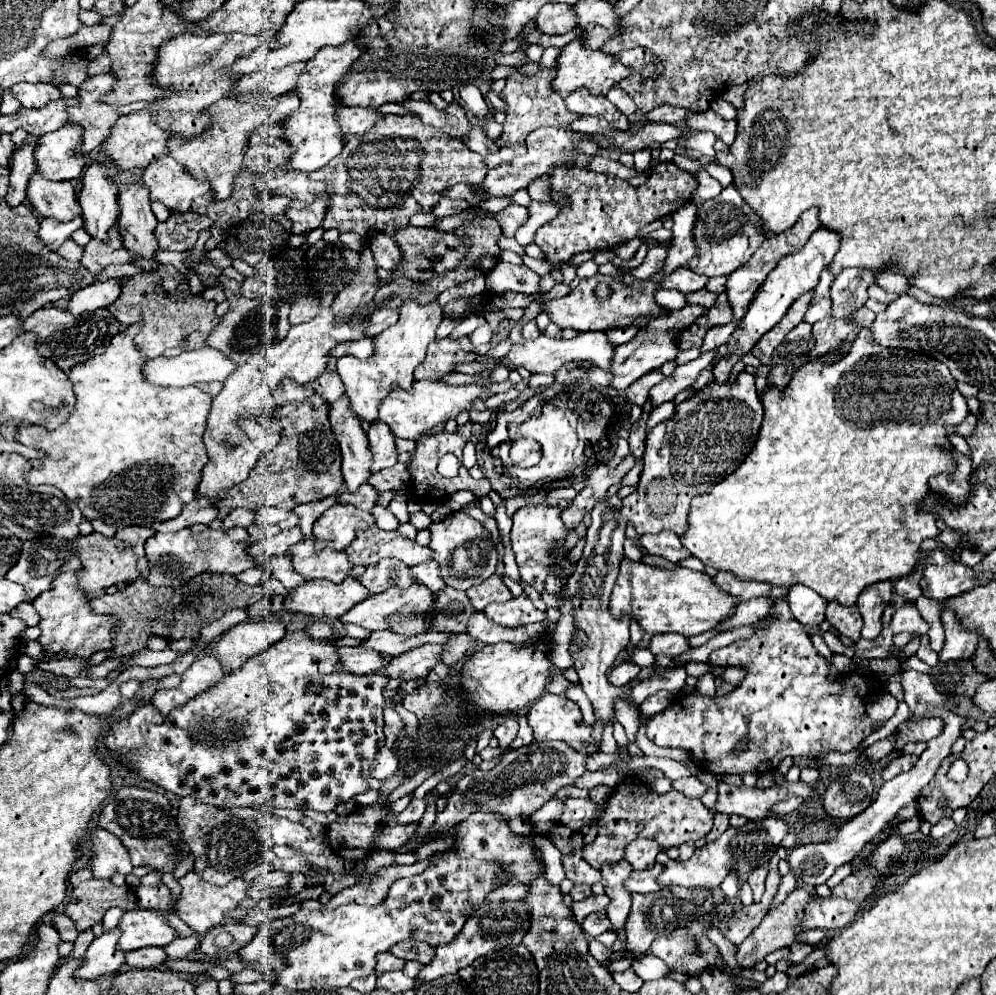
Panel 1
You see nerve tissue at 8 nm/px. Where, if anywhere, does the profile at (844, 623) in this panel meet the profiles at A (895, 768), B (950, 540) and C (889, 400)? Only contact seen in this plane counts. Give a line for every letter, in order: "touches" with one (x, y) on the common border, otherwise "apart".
A: apart
B: apart
C: touches (841, 604)

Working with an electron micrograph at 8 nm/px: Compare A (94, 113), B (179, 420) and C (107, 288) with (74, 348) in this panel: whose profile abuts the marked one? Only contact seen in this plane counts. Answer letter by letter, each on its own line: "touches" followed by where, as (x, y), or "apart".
A: apart
B: touches (96, 355)
C: touches (84, 312)

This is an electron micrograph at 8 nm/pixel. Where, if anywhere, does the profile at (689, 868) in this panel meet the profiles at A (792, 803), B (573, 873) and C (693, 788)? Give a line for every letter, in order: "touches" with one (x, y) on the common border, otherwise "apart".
A: touches (776, 816)
B: apart
C: apart

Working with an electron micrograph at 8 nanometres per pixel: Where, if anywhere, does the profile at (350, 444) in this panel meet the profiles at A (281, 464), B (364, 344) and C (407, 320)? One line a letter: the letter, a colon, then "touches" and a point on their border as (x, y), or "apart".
A: touches (336, 444)
B: apart
C: touches (354, 411)

